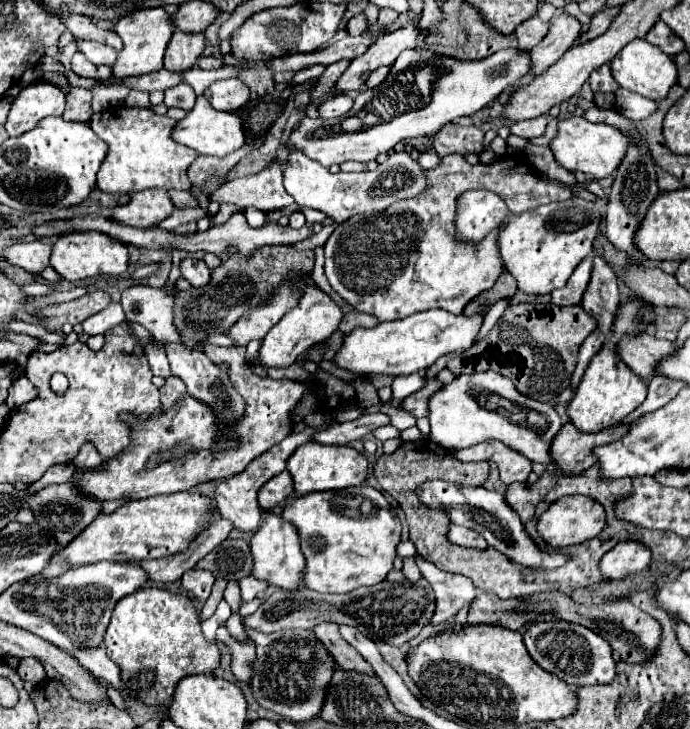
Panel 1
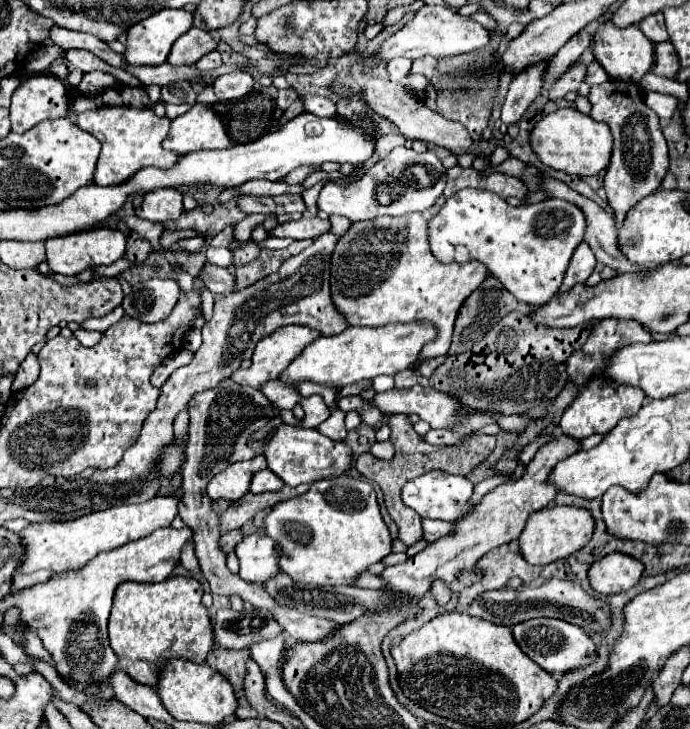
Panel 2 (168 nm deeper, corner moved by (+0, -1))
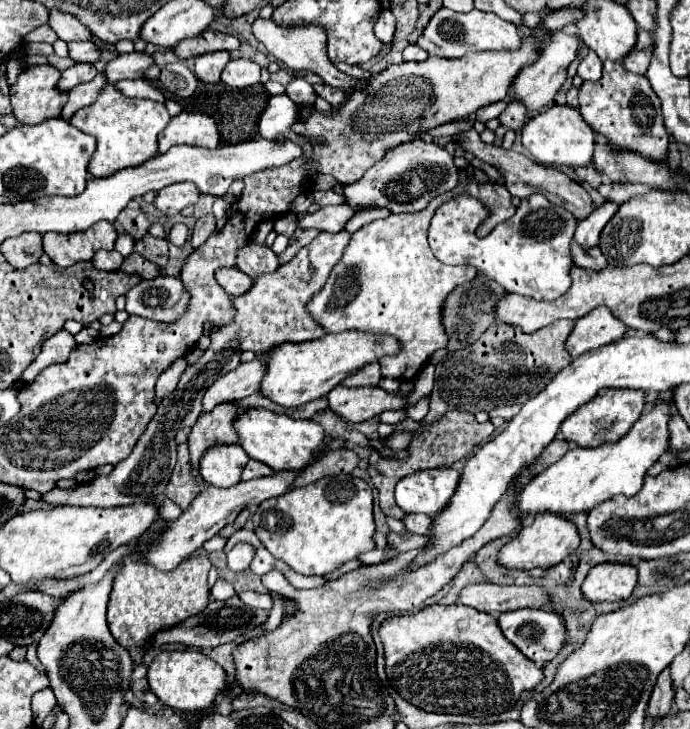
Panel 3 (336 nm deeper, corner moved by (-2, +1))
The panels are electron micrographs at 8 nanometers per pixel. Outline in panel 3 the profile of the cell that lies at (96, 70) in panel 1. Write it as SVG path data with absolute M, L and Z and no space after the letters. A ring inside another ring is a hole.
M73 41L69 43L69 55L77 63L99 61L99 47L93 41Z

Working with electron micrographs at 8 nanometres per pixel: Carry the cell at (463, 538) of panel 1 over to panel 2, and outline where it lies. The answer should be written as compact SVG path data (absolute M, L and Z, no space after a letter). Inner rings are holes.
M423 519L423 531L425 531L425 541L433 543L433 541L441 539L441 535L449 535L449 531L453 531L453 523Z

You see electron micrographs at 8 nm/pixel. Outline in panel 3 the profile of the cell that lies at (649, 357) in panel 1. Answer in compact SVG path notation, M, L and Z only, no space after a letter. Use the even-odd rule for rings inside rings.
M599 307L587 313L587 317L575 319L575 327L565 341L565 349L569 351L571 357L579 357L585 351L591 351L601 345L607 345L609 341L621 339L625 331L627 327L623 327L623 323L615 319L609 309Z

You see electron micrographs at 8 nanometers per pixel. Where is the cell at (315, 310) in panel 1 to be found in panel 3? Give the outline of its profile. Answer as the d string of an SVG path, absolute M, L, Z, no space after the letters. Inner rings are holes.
M255 357L249 363L239 363L237 369L225 373L219 377L203 395L203 413L213 411L219 403L231 403L239 401L259 389L259 381L265 373L265 361L261 357Z

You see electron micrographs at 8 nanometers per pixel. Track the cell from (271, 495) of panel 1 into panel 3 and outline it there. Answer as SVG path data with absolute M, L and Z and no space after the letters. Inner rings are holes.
M249 459L247 461L247 467L243 469L243 475L241 479L247 481L247 479L255 479L255 477L265 477L265 475L271 475L273 469L269 465L263 465L261 461L255 461L255 459Z

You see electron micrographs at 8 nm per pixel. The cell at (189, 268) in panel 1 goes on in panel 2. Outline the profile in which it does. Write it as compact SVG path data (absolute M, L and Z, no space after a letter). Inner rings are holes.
M205 263L199 271L199 277L203 279L205 287L215 295L227 295L233 291L233 275L229 269Z

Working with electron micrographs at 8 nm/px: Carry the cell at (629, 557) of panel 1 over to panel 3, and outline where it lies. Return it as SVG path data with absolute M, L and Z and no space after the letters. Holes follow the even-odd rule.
M601 563L595 565L581 585L581 593L591 603L615 603L627 601L637 585L637 573L633 565Z

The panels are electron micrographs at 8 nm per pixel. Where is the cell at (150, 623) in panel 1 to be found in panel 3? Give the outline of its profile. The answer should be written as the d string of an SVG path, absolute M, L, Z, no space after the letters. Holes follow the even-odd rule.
M195 555L181 561L171 573L163 573L147 561L135 561L135 557L125 557L111 567L113 589L107 607L107 623L119 645L131 651L135 663L143 661L147 641L161 629L167 629L199 611L209 603L207 571L211 561L207 555Z

